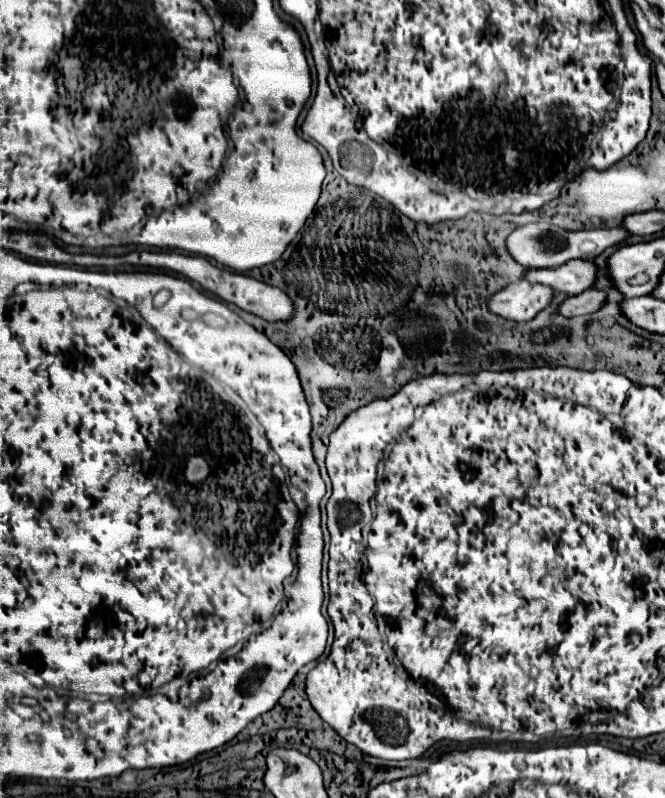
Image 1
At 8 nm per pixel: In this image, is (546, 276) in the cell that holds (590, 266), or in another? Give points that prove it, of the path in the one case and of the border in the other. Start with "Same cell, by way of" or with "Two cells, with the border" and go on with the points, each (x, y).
Same cell, by way of (568, 268)

